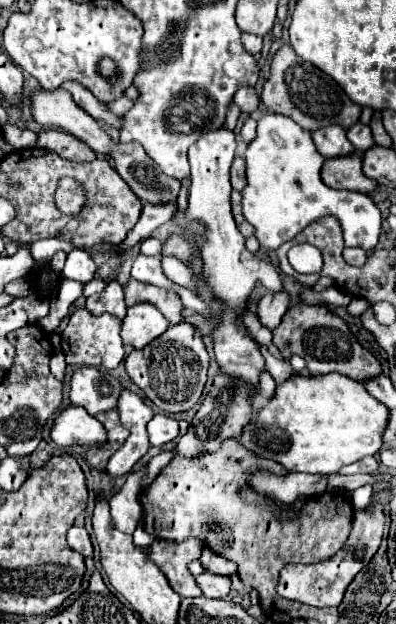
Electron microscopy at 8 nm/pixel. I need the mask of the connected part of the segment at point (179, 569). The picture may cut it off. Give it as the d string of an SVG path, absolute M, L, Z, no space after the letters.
M190 537L180 543L154 539L154 543L146 549L146 555L162 569L174 591L178 591L182 597L200 597L202 591L198 589L196 579L188 571L188 563L200 559L202 549L204 541L196 537Z

